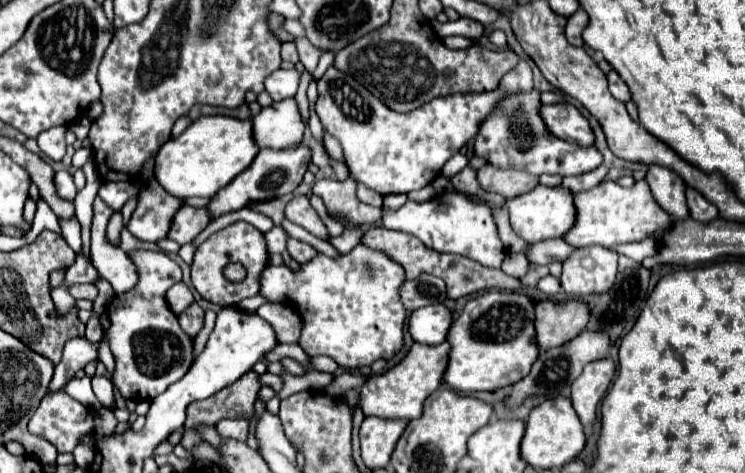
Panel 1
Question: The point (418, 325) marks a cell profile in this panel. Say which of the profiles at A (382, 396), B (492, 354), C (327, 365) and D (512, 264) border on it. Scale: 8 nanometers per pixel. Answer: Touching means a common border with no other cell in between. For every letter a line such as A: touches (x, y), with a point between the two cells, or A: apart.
A: touches (427, 344)
B: touches (449, 327)
C: apart
D: apart

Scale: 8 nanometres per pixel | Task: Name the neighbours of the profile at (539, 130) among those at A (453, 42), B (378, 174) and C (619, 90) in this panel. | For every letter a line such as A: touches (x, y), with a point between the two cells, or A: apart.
A: apart
B: touches (496, 109)
C: apart

